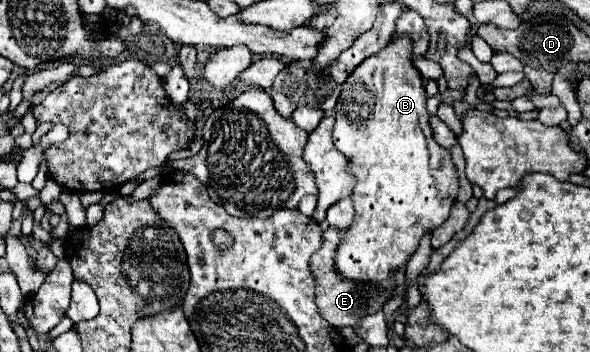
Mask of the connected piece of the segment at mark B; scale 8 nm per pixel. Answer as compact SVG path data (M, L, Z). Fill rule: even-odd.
M394 37L380 53L364 59L350 73L348 81L342 85L342 91L340 91L340 97L338 97L338 103L336 103L334 145L336 145L338 151L342 151L348 157L348 161L350 161L350 169L348 171L352 175L356 175L356 187L352 191L352 201L354 201L356 215L354 215L354 221L352 221L350 229L344 233L344 237L342 237L340 245L338 245L338 251L336 251L336 269L340 271L342 277L350 277L350 279L358 279L358 281L372 281L372 283L378 283L380 287L394 289L394 279L390 279L390 271L394 271L400 265L404 265L410 259L410 255L416 251L420 237L426 231L433 231L436 227L439 227L450 215L450 209L452 209L452 205L456 201L456 193L458 193L458 175L456 175L456 167L454 167L454 163L450 159L450 153L446 149L442 149L434 141L434 137L432 137L427 101L428 95L426 95L426 89L424 89L424 79L422 79L420 71L412 63L412 41L408 41L408 37Z

